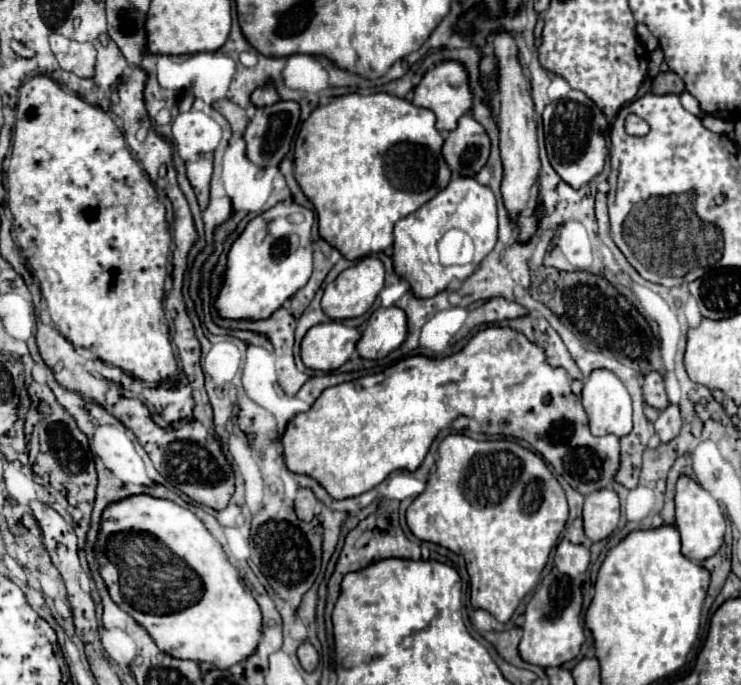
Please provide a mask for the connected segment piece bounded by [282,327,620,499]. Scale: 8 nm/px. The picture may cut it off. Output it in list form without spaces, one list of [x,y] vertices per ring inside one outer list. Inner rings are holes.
[[[486,327],[454,355],[442,359],[418,355],[396,363],[388,371],[364,375],[322,391],[322,397],[318,397],[310,411],[290,419],[282,433],[286,467],[294,473],[314,477],[334,499],[358,497],[382,483],[392,471],[416,471],[440,429],[448,429],[456,417],[464,415],[480,423],[480,431],[486,435],[528,441],[552,465],[556,475],[562,475],[576,491],[588,495],[612,483],[618,471],[620,439],[594,437],[590,433],[582,399],[572,393],[570,383],[572,379],[566,369],[552,367],[544,349],[528,341],[518,329]]]

